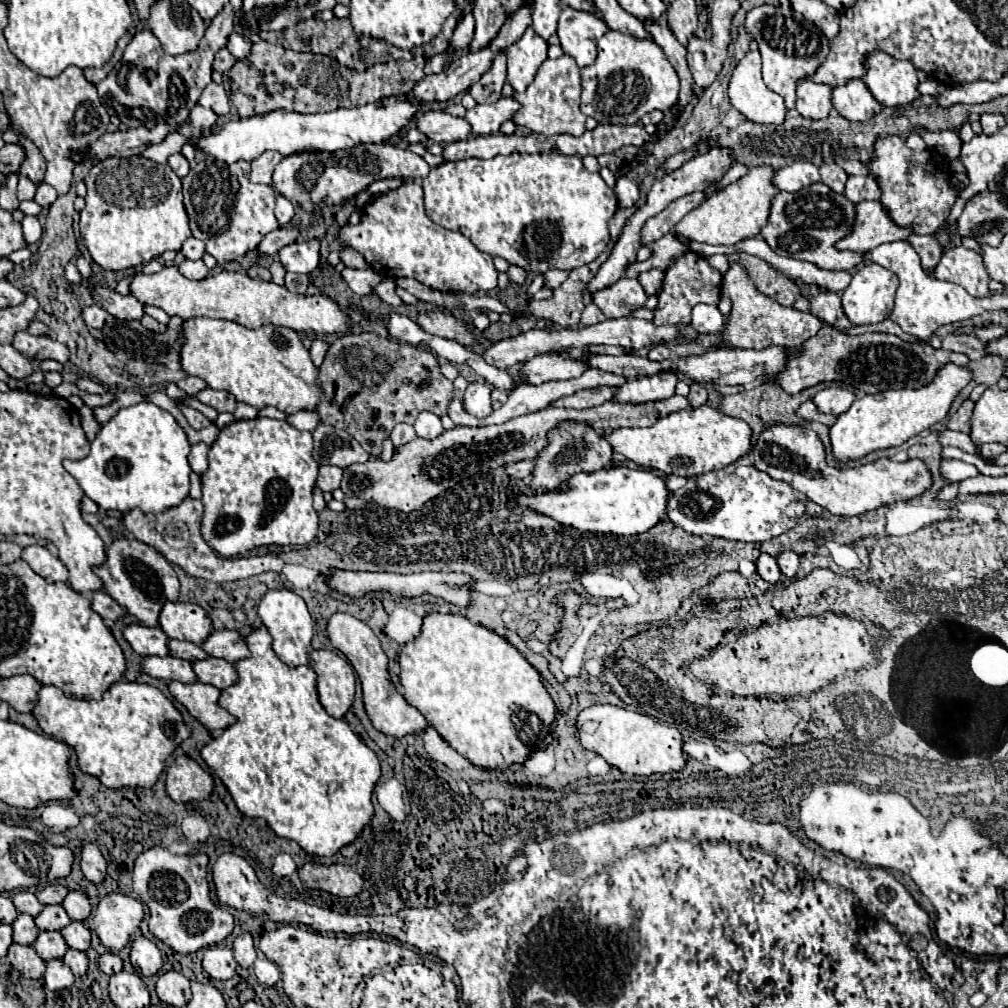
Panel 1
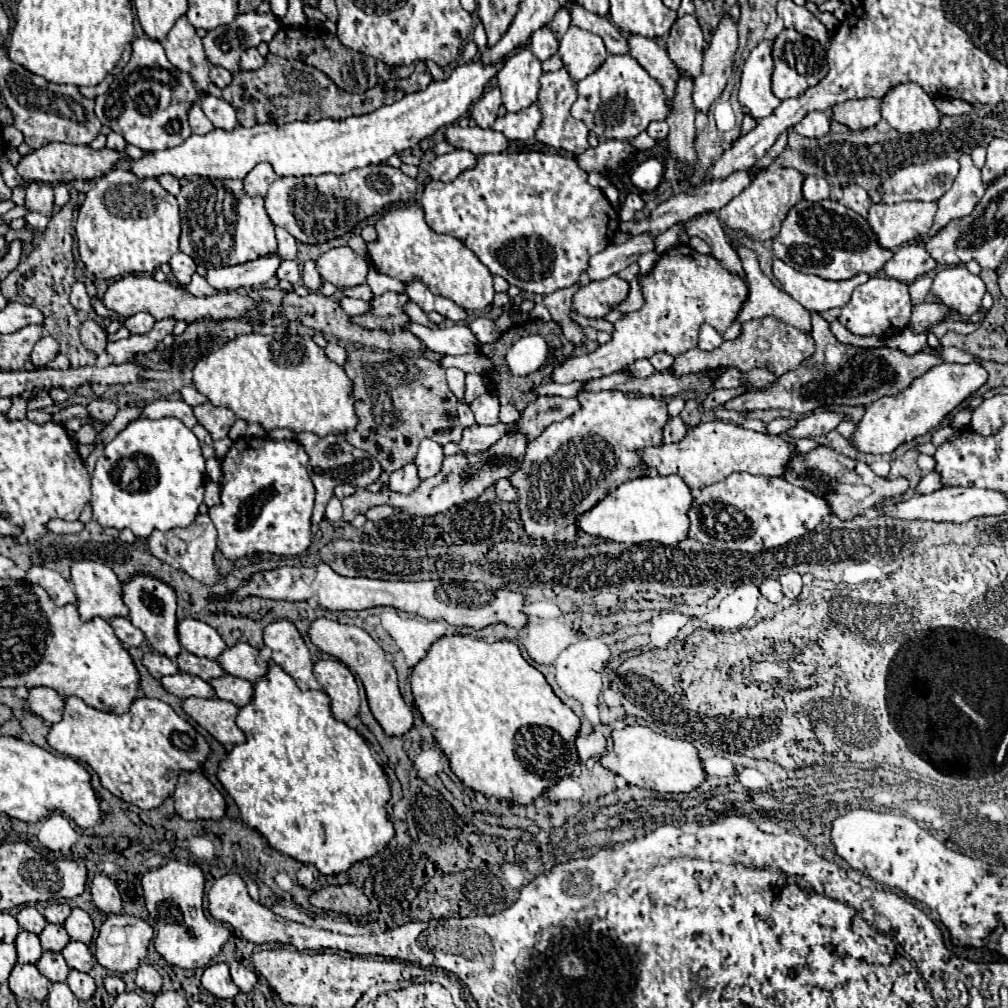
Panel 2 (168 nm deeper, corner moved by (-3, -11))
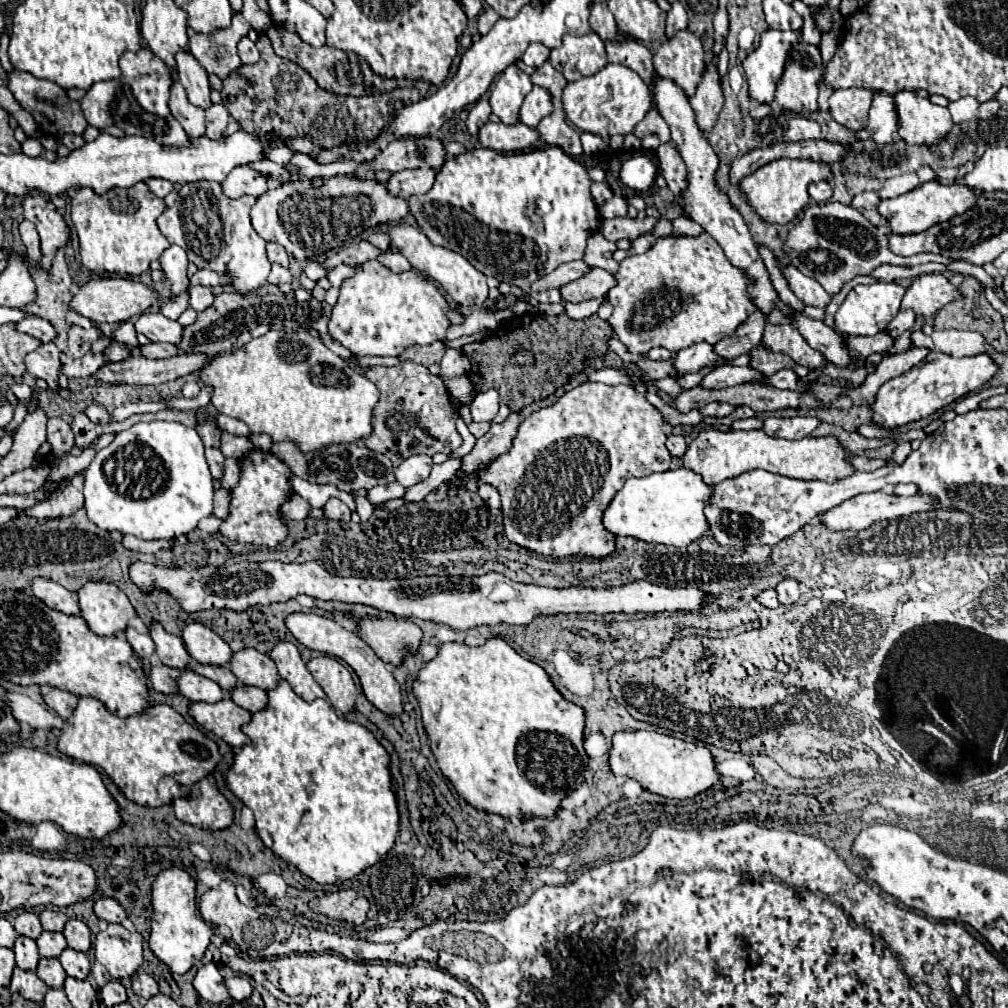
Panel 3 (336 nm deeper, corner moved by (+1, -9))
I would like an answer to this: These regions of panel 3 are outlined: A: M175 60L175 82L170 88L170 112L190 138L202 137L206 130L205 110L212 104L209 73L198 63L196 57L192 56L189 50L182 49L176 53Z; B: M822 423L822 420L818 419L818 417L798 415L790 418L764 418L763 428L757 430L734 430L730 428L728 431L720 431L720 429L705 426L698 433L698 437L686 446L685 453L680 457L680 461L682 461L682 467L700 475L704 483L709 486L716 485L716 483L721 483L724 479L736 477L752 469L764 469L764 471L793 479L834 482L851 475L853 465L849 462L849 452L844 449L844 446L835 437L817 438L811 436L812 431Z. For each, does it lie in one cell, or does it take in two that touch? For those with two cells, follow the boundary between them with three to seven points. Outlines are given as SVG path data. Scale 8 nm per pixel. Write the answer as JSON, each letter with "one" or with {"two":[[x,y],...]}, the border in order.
{"A":{"two":[[175,80],[181,85],[187,98],[204,110]]},"B":{"two":[[763,428],[768,435],[782,438],[796,439],[810,436]]}}

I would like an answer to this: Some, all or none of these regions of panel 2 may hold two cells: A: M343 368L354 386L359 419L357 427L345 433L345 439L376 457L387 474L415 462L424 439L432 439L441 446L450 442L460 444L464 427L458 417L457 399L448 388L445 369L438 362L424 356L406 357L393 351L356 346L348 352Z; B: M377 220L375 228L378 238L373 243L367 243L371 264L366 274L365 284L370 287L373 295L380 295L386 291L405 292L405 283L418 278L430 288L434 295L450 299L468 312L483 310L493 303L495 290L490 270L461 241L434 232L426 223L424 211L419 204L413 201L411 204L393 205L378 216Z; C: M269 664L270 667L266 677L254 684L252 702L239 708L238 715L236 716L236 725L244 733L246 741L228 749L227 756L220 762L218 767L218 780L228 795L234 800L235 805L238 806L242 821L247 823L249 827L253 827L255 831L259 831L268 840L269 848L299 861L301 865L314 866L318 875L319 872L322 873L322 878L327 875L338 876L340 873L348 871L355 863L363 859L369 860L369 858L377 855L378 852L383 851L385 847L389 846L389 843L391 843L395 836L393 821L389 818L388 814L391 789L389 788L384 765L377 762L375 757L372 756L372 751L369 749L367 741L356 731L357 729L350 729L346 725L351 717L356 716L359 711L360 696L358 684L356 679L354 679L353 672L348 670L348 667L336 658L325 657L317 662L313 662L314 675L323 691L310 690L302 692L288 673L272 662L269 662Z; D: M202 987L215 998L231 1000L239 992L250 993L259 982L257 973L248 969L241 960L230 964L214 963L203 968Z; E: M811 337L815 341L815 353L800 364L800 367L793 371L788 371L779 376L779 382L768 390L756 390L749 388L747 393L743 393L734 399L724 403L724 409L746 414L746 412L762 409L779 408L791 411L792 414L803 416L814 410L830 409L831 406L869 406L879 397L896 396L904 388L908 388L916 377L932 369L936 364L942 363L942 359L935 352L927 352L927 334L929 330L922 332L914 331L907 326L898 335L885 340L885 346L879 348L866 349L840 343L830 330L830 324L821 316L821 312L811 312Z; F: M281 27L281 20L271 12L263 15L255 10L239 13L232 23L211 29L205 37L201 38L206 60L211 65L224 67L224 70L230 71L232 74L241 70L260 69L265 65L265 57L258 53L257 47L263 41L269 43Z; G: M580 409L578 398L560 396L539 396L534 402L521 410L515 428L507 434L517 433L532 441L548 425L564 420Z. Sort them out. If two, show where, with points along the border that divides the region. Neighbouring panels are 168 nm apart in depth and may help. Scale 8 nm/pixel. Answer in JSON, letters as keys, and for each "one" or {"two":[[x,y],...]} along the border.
{"A":"one","B":{"two":[[371,264],[381,272],[393,276],[404,283]]},"C":{"two":[[322,691],[329,698],[331,713],[346,723]]},"D":{"two":[[229,964],[229,976],[239,991]]},"E":{"two":[[885,346],[895,348],[908,355],[925,351]]},"F":{"two":[[256,48],[254,46],[248,47],[240,55],[239,65],[241,69]]},"G":"one"}

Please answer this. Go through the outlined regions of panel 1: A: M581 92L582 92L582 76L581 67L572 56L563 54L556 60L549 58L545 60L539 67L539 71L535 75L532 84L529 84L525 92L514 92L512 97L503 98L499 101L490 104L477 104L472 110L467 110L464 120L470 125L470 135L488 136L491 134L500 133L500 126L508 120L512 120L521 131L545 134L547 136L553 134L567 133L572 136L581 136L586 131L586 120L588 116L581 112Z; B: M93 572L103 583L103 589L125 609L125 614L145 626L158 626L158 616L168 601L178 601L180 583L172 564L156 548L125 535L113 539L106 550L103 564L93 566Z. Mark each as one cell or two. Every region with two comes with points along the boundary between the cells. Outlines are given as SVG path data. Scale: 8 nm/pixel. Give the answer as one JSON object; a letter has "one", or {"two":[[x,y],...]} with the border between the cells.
{"A":{"two":[[511,97],[519,104],[512,115],[512,119]]},"B":"one"}

